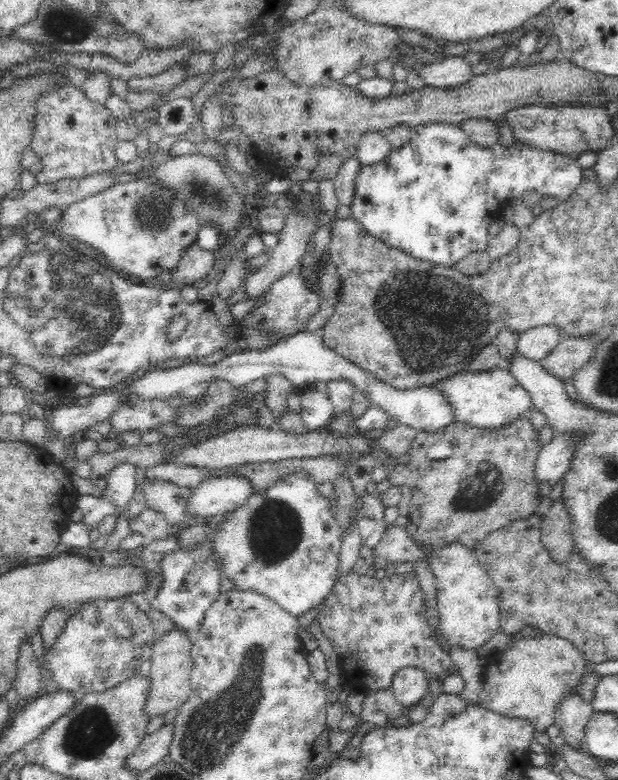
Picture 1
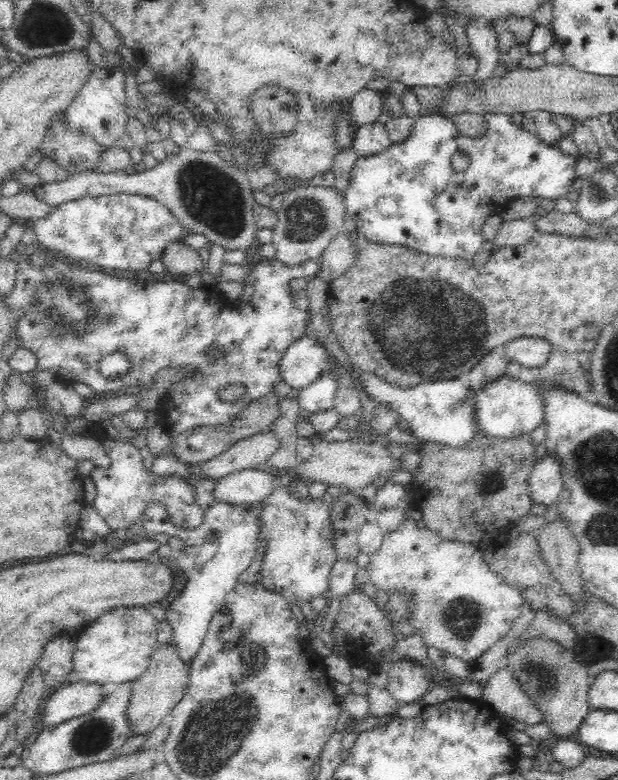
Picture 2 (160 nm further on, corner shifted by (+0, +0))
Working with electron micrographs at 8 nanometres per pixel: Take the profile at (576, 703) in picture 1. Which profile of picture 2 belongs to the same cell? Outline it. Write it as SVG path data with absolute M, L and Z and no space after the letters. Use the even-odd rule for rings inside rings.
M525 632L512 645L515 647L508 651L505 667L510 670L524 695L536 705L542 722L552 735L565 739L575 737L582 720L591 710L587 692L593 679L585 665L576 660L576 651L566 649L556 639L541 635L529 637Z

